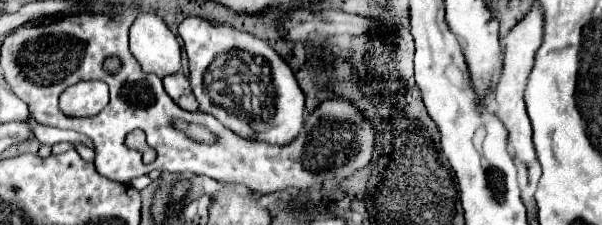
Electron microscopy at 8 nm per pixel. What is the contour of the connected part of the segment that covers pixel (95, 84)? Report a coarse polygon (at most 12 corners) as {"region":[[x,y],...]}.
{"region":[[79,81],[63,91],[63,113],[97,115],[107,83]]}

